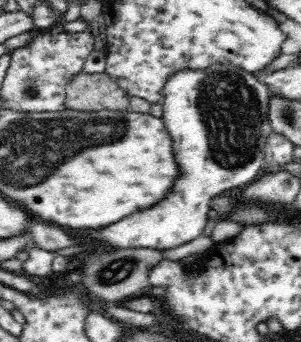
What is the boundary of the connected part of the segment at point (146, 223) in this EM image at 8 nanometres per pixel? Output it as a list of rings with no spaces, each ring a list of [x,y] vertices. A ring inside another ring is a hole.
[[[214,65],[207,70],[181,70],[175,77],[169,79],[162,95],[163,122],[171,136],[173,155],[179,163],[179,179],[165,199],[157,205],[135,211],[127,215],[119,223],[111,223],[111,227],[103,227],[97,231],[89,231],[87,237],[91,243],[85,243],[87,249],[77,255],[77,263],[82,263],[85,256],[91,252],[126,250],[129,248],[173,249],[183,243],[189,243],[203,234],[209,213],[211,199],[228,194],[230,189],[240,185],[250,184],[260,175],[265,165],[264,151],[267,137],[271,135],[272,128],[268,119],[269,91],[261,80],[255,79],[251,73],[238,69],[234,65]]]

